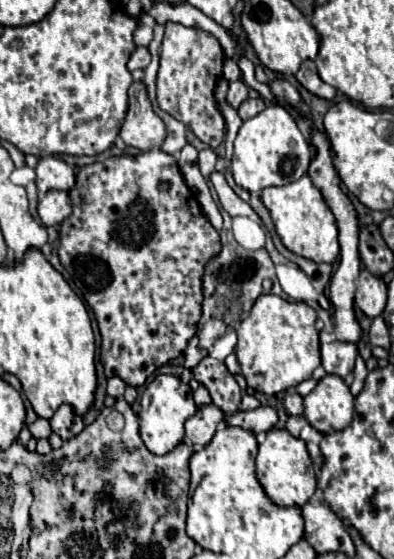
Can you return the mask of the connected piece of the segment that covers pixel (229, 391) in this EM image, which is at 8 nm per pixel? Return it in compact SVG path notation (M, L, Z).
M205 356L195 368L193 368L193 376L199 384L203 384L209 394L213 404L225 414L235 414L241 406L241 388L235 380L233 374L229 374L227 366L211 356Z

